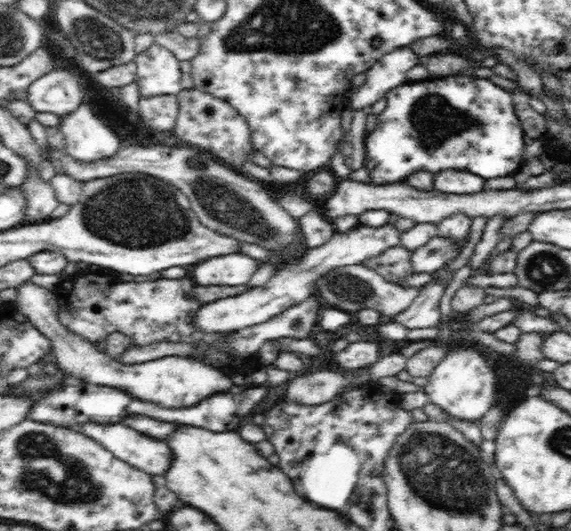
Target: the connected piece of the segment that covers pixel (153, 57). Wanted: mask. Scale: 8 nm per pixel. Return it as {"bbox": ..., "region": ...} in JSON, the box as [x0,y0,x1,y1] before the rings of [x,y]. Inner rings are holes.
{"bbox":[136,42,181,99],"region":[[[154,42],[147,50],[136,55],[137,86],[142,99],[149,96],[176,95],[181,88],[179,59],[166,48]]]}

